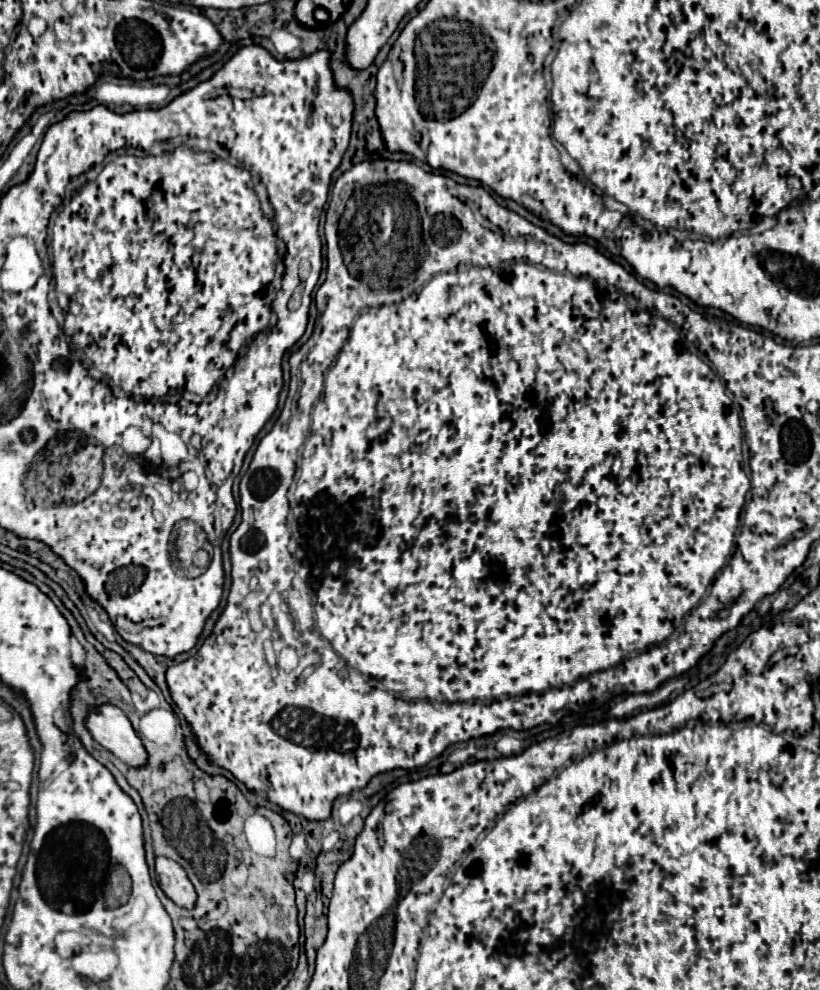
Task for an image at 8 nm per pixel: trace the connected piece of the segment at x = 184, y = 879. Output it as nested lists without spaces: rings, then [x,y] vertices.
[[[156,856],[156,878],[164,894],[182,908],[192,908],[196,902],[194,886],[190,884],[184,868],[164,856]]]

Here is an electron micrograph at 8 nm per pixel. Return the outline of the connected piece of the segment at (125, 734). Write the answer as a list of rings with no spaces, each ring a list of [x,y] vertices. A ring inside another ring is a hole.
[[[114,704],[92,708],[86,716],[86,728],[100,746],[110,750],[122,762],[130,766],[142,766],[146,762],[142,740],[134,732],[126,714],[120,708],[114,708]]]

